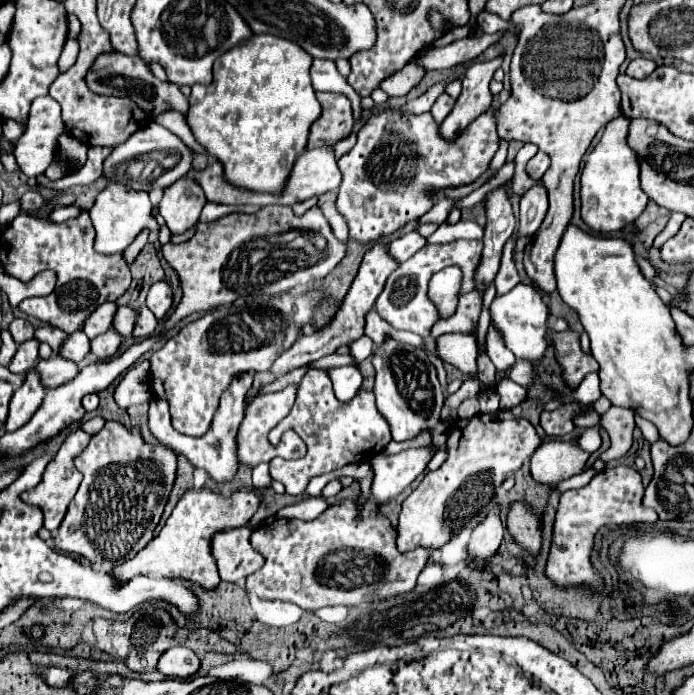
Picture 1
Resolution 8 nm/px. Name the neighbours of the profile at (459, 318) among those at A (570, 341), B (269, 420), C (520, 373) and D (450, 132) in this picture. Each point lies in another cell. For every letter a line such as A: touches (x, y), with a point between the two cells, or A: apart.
A: apart
B: apart
C: apart
D: apart

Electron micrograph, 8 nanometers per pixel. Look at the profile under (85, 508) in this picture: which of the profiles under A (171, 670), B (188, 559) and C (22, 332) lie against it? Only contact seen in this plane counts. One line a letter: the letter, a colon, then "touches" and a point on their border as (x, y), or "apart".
A: apart
B: touches (135, 554)
C: apart

